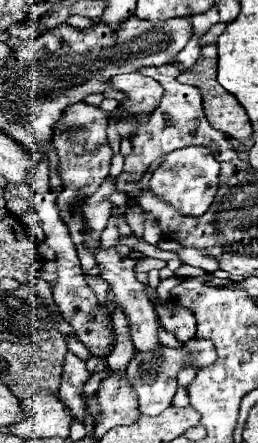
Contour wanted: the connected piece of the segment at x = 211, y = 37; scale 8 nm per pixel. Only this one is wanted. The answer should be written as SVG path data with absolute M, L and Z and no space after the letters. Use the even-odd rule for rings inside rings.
M218 22L218 24L214 24L202 38L200 38L200 46L206 46L206 44L214 44L216 40L218 40L218 36L220 36L220 32L224 32L224 28L226 28L226 24L222 24L222 22Z

